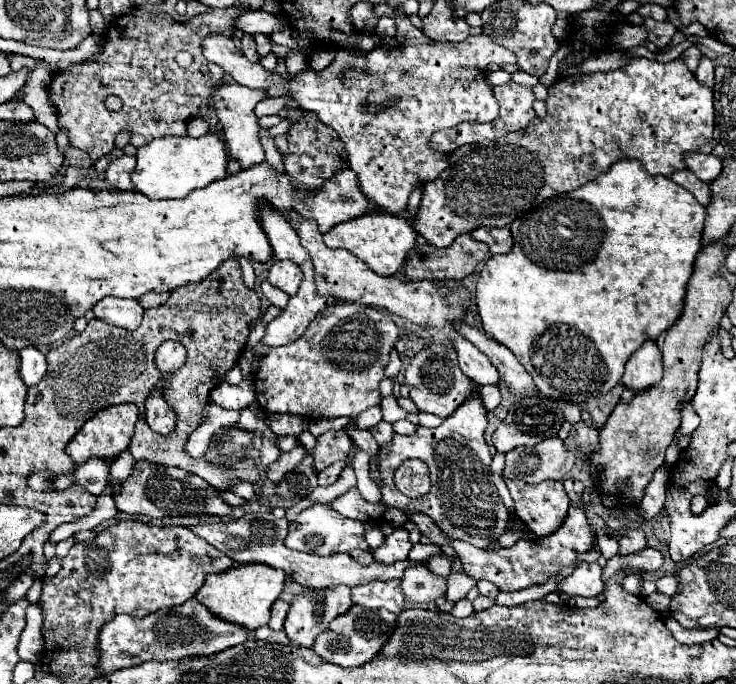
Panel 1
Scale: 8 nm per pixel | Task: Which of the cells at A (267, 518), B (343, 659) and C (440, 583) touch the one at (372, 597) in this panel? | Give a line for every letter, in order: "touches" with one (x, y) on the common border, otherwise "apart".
A: touches (375, 580)
B: touches (376, 608)
C: touches (401, 590)

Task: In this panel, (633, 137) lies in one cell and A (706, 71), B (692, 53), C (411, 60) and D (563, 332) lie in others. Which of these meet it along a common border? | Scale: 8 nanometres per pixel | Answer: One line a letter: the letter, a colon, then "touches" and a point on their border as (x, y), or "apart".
A: touches (701, 83)
B: touches (686, 65)
C: touches (441, 172)
D: touches (590, 181)

